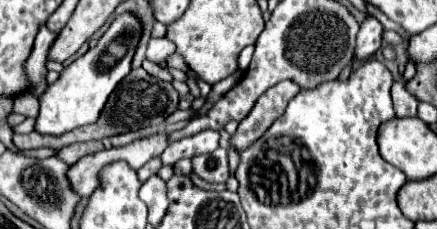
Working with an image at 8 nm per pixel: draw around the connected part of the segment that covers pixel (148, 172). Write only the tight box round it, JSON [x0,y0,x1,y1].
[138,158,162,182]

